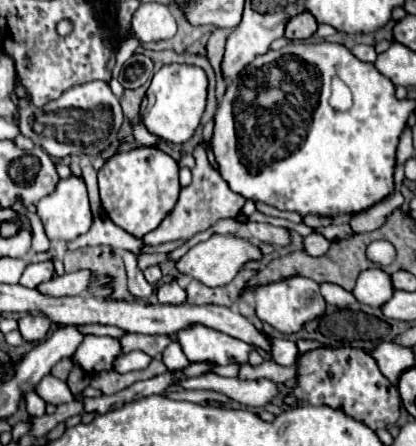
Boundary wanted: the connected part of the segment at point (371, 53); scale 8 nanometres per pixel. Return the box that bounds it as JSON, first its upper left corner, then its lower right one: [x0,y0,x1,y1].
[351,45,377,63]

